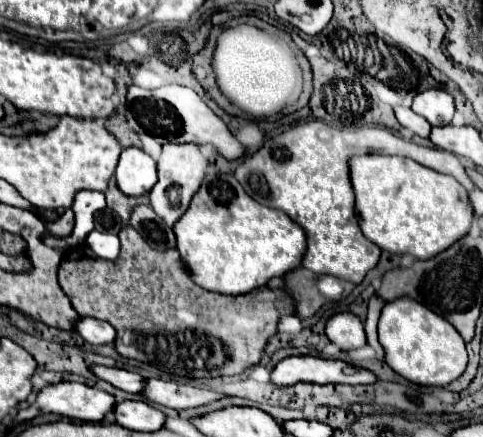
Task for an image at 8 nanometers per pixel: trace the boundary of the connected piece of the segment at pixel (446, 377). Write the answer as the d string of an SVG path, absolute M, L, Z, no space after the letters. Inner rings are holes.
M401 297L395 299L395 303L385 303L379 319L379 343L385 349L385 363L397 375L417 385L445 387L467 367L465 341L459 337L457 329L413 299Z

